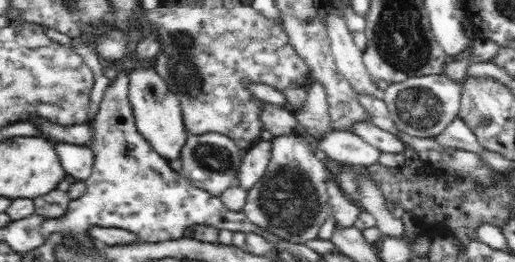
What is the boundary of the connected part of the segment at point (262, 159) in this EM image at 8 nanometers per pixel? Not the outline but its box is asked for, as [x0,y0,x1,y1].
[238,139,271,189]

